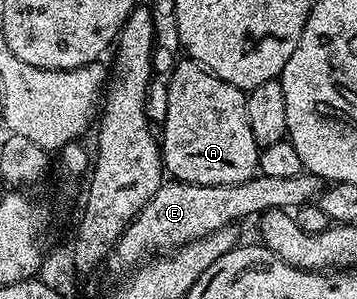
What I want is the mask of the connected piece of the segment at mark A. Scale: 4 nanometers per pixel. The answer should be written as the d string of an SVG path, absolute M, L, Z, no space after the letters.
M191 59L177 60L168 84L170 103L162 123L164 168L187 185L233 185L257 176L262 146L250 131L245 90L234 87Z

